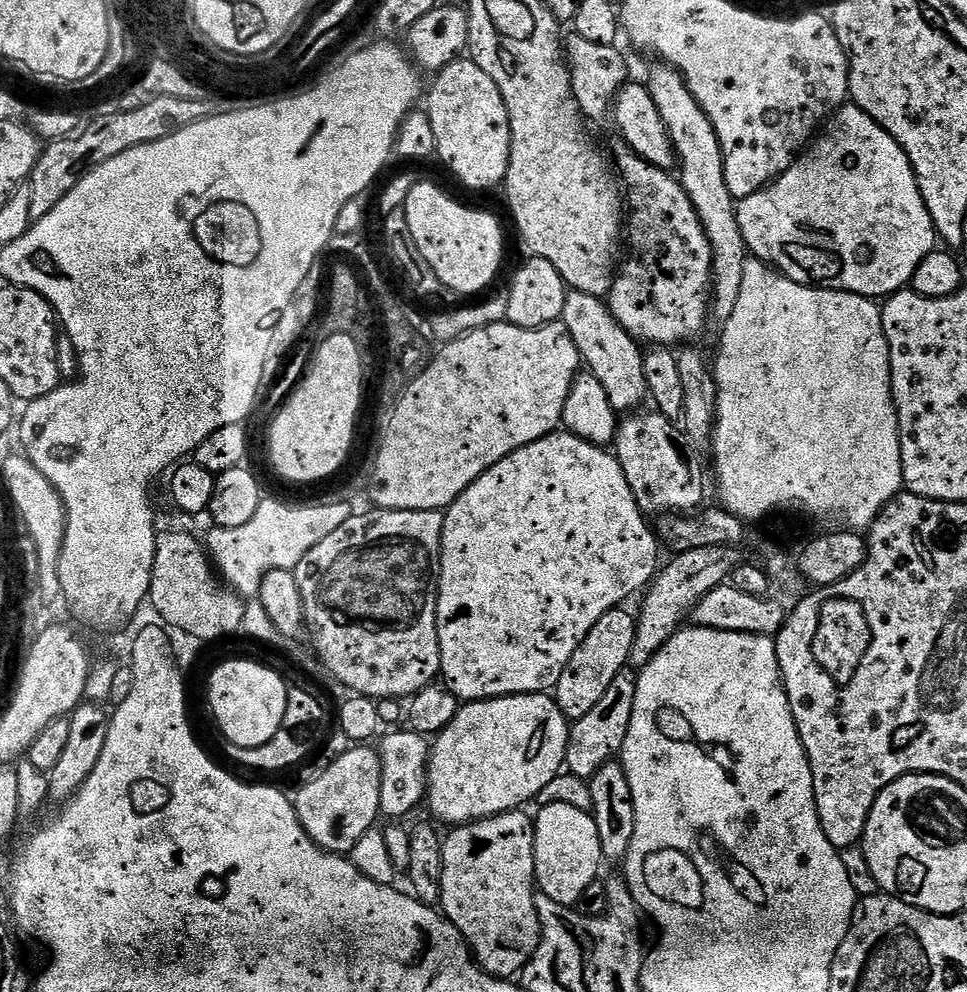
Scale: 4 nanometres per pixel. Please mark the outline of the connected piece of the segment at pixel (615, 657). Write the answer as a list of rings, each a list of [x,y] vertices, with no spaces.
[[[621,606],[602,614],[578,650],[574,650],[574,658],[566,662],[566,670],[562,670],[562,678],[558,678],[554,689],[554,699],[569,721],[575,722],[590,714],[590,710],[602,702],[602,694],[606,694],[610,682],[629,667],[630,650],[636,641],[636,616],[626,609]]]

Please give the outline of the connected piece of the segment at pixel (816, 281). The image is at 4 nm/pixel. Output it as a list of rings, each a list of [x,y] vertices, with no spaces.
[[[851,102],[836,109],[823,131],[811,141],[807,151],[797,156],[795,162],[777,180],[772,181],[768,187],[759,188],[754,194],[743,197],[736,205],[736,217],[738,226],[742,230],[742,238],[746,242],[749,253],[755,259],[764,261],[765,264],[775,268],[777,272],[788,276],[799,284],[838,288],[842,292],[853,292],[869,298],[887,298],[893,292],[907,289],[911,285],[912,276],[918,270],[918,266],[938,244],[936,227],[930,218],[930,210],[922,198],[920,187],[916,181],[916,172],[912,169],[912,164],[908,161],[908,156],[902,150],[902,146],[882,125],[874,122],[874,118],[870,118],[870,114],[866,114],[858,105]]]

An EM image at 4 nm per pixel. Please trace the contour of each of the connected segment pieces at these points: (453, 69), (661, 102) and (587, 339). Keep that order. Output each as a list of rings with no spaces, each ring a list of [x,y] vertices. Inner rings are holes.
[[[457,58],[440,69],[428,92],[426,111],[434,126],[436,156],[468,188],[503,185],[508,174],[512,131],[506,102],[486,74],[470,58]]]
[[[660,66],[652,76],[652,81],[647,81],[648,93],[654,98],[654,106],[658,106],[658,114],[662,122],[668,127],[668,137],[672,139],[672,147],[678,157],[678,179],[683,184],[689,198],[726,198],[730,190],[726,186],[724,177],[724,155],[720,149],[720,143],[716,137],[714,126],[710,118],[702,110],[702,106],[694,98],[694,94],[688,88],[684,77],[671,66]]]
[[[569,291],[564,303],[562,322],[570,330],[574,346],[578,346],[581,361],[586,365],[587,371],[598,378],[598,382],[602,382],[602,390],[606,390],[610,406],[620,414],[639,409],[636,407],[648,396],[644,352],[641,345],[632,339],[632,335],[616,321],[607,303],[598,296]]]

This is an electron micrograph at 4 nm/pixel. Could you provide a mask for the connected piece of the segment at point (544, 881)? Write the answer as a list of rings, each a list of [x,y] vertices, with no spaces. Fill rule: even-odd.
[[[546,804],[539,811],[540,813],[535,813],[534,816],[536,845],[532,851],[536,856],[536,882],[539,891],[551,898],[553,905],[574,906],[578,898],[582,898],[582,890],[586,890],[586,886],[590,886],[590,882],[594,882],[601,875],[600,863],[604,864],[606,860],[599,842],[598,827],[589,813],[574,806]]]

